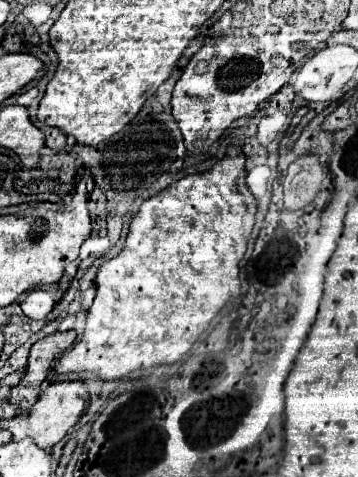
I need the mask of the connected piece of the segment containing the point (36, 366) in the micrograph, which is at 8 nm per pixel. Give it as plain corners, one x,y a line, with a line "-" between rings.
55,332
51,336
41,338
39,342
35,342
31,346
25,378
21,380
19,386
27,386
29,388
29,386
43,384
43,380
53,370
55,362
61,358
61,354
73,344
73,338
75,336
69,334
69,332

